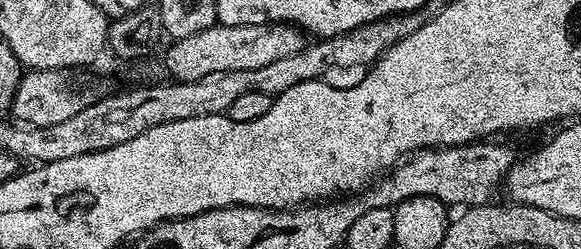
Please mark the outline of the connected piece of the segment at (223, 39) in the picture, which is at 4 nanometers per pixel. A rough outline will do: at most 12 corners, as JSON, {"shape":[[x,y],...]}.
{"shape":[[293,24],[220,25],[177,38],[173,80],[250,71],[306,44]]}

